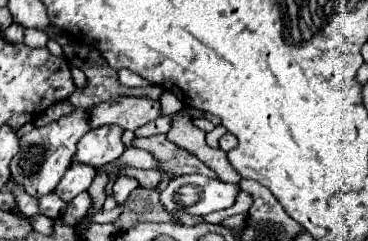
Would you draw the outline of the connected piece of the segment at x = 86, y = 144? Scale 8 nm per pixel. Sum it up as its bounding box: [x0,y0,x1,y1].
[74,126,126,168]

